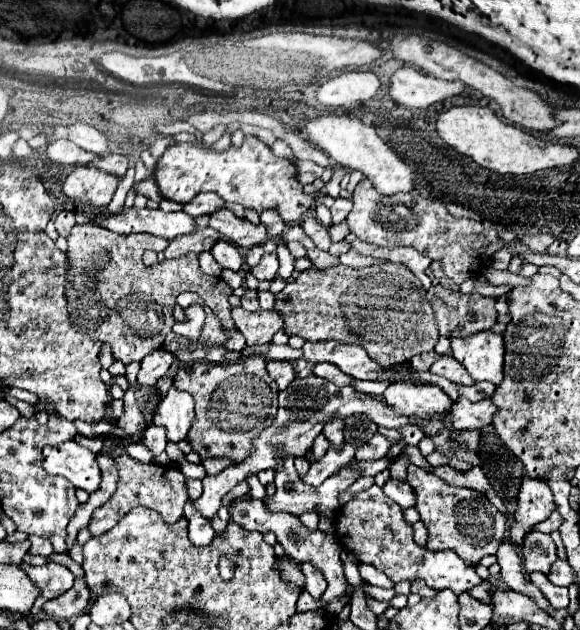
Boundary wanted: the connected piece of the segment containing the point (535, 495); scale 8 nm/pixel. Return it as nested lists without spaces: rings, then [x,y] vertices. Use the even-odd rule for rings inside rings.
[[[524,474],[516,502],[516,512],[514,512],[516,522],[510,532],[510,542],[522,544],[530,526],[546,520],[554,508],[556,508],[554,494],[550,492],[546,480],[532,480],[532,476]]]

